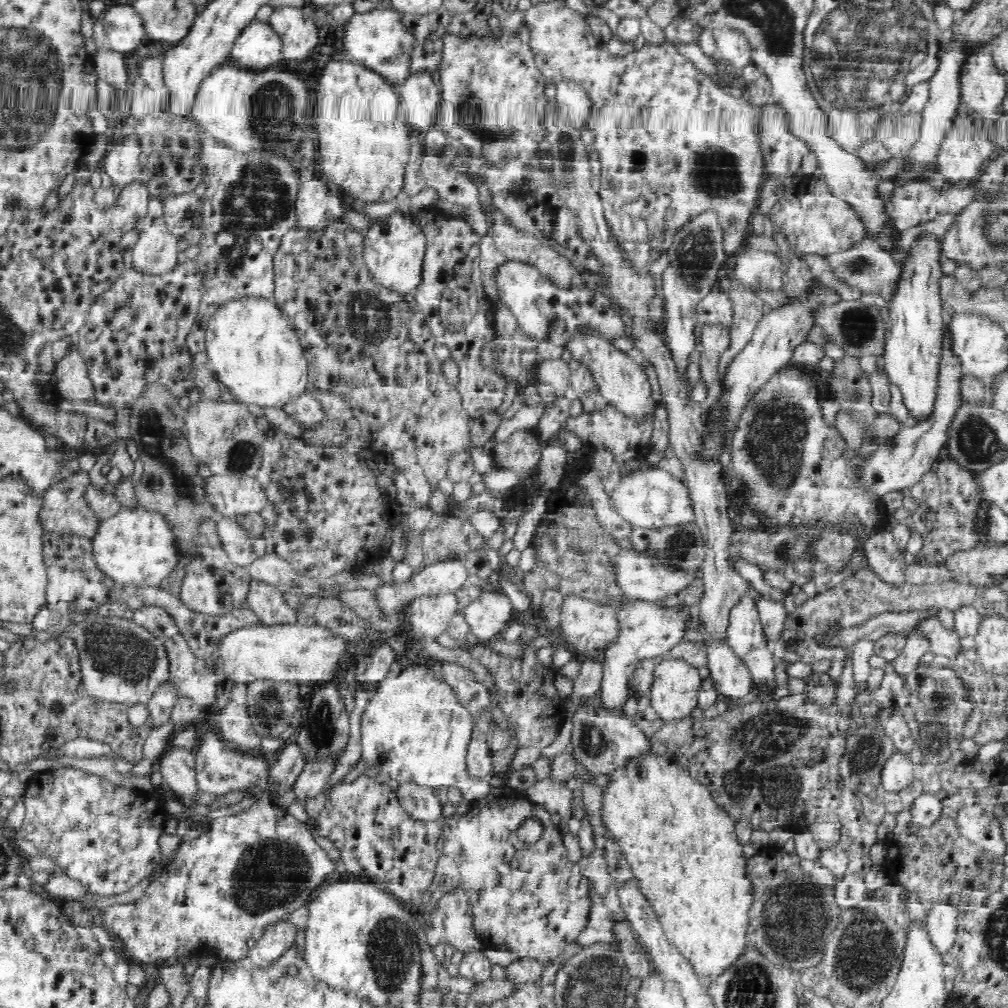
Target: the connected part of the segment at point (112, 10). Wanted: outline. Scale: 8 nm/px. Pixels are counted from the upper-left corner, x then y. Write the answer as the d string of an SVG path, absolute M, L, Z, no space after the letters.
M128 3L107 8L101 16L106 33L106 48L122 54L134 51L147 42L143 22Z

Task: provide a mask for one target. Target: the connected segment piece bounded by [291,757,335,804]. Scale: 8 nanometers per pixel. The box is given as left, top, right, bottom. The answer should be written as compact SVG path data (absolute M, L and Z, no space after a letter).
M330 757L306 764L291 787L296 802L306 804L311 798L318 796L327 787L334 768Z

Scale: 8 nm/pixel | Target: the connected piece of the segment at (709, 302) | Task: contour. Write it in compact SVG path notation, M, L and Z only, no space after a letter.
M714 288L695 307L694 324L731 326L733 310L728 292Z

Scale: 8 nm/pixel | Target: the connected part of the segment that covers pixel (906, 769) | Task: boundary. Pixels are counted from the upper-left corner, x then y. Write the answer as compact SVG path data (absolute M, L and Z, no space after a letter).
M896 750L880 770L880 783L888 792L899 792L912 782L914 766L906 753Z

